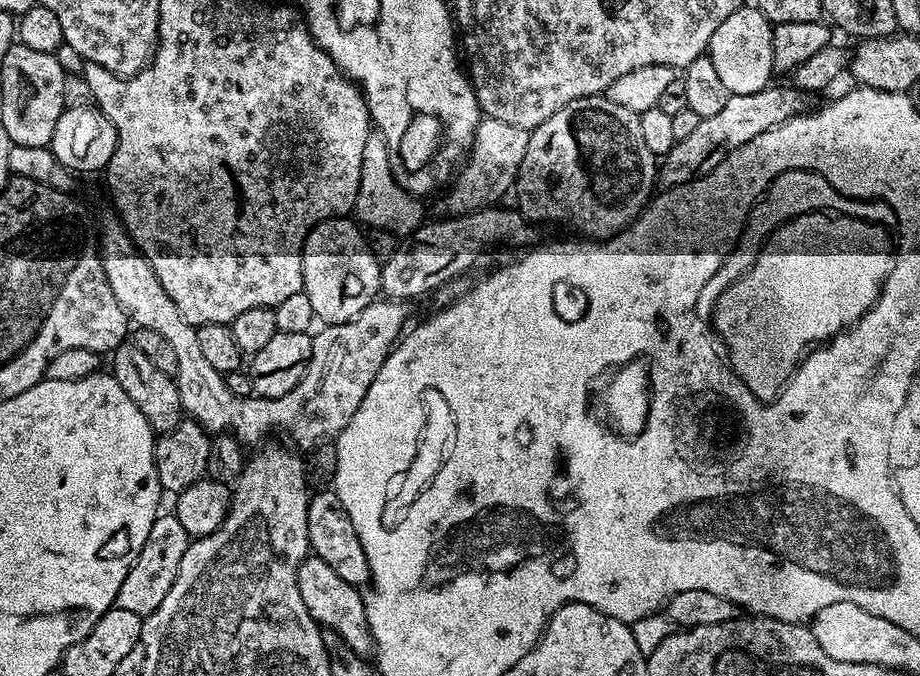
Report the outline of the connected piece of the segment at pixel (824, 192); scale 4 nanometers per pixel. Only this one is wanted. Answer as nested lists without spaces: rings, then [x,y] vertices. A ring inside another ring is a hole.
[[[795,168],[784,172],[772,180],[771,184],[764,189],[764,195],[752,205],[748,219],[744,222],[744,230],[740,234],[740,239],[736,241],[732,251],[725,256],[723,262],[718,266],[718,270],[714,270],[714,274],[710,274],[709,284],[702,286],[702,294],[698,294],[696,313],[702,318],[711,317],[720,294],[726,290],[726,286],[730,286],[735,280],[742,278],[742,274],[746,274],[746,270],[750,270],[750,266],[754,266],[760,249],[765,247],[768,237],[780,225],[807,212],[839,214],[841,217],[862,220],[869,224],[881,224],[883,228],[889,230],[897,227],[894,210],[882,199],[865,200],[852,194],[839,192],[837,188],[830,186],[830,182],[826,182],[826,178],[822,178],[822,174],[805,168]]]

